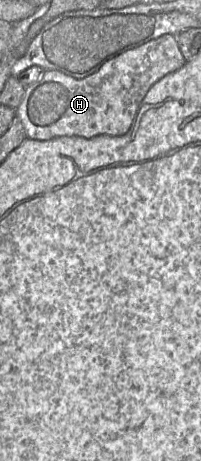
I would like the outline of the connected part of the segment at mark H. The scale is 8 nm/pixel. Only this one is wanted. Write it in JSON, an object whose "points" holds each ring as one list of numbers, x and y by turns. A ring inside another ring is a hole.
{"points":[[166,34,126,51,83,79,58,70,45,70,38,81,26,86,16,116,21,120,27,138,34,140,61,136,118,136,130,128,153,84,179,70,185,63,177,37]]}

